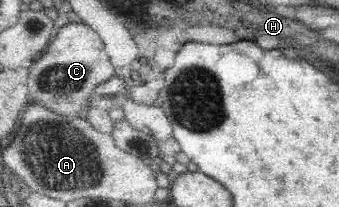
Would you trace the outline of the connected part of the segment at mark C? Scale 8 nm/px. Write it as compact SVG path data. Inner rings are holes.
M82 22L67 23L56 32L47 51L32 63L30 70L28 86L35 104L44 108L48 106L48 110L68 118L86 117L94 88L116 74L102 37Z

